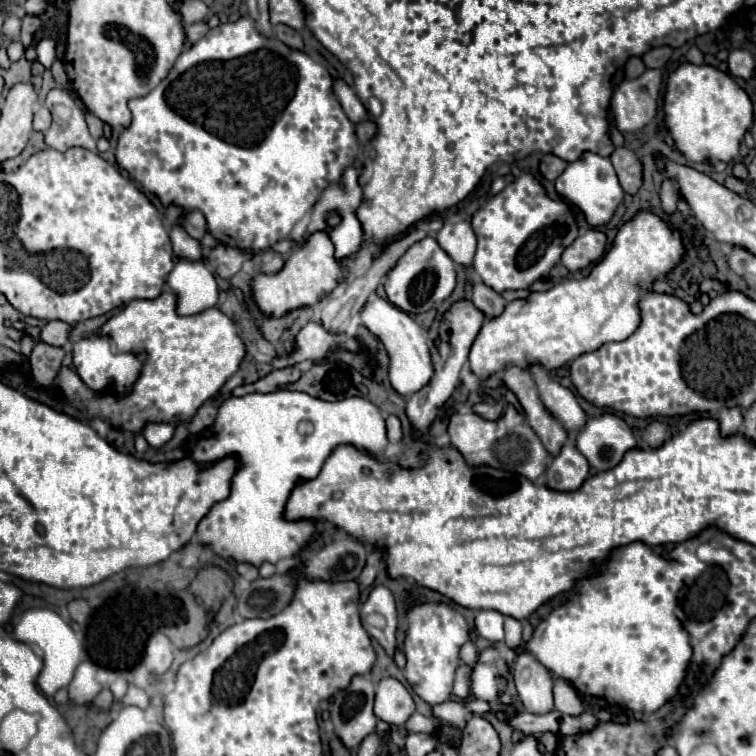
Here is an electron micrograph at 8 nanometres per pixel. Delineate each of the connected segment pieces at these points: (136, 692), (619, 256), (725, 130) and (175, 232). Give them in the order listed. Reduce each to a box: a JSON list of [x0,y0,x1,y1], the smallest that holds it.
[[122,686,150,708],[470,210,686,378],[664,64,754,162],[170,226,202,262]]

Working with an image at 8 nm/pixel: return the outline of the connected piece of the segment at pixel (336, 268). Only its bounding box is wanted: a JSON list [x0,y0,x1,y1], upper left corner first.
[254,232,346,316]

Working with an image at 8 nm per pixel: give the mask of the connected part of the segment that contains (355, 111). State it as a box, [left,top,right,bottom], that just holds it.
[334,80,368,124]

